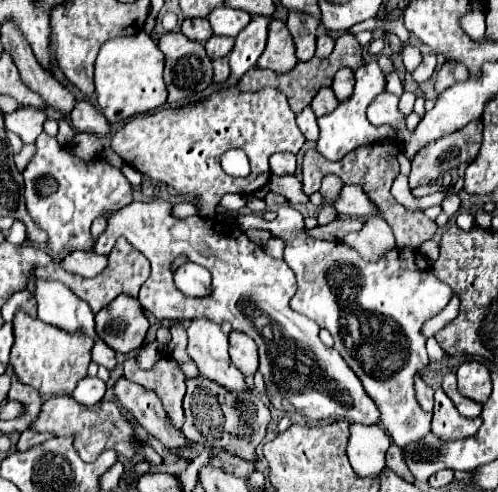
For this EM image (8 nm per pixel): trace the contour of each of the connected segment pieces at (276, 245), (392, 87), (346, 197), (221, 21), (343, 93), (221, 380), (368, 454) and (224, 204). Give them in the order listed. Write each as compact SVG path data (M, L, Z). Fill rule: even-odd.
M270 238L264 250L268 252L268 256L272 256L272 258L278 258L278 260L280 260L280 258L284 258L284 254L282 254L282 252L284 252L284 248L286 248L286 244L284 244L282 240L278 240L278 238Z
M391 72L386 75L386 87L385 90L400 97L404 91L402 81L397 72Z
M360 186L342 188L340 198L336 200L336 210L340 216L362 216L362 218L376 216L376 218L382 218L382 214L368 200L366 192Z
M218 6L214 8L214 12L210 12L208 20L210 20L214 35L236 38L246 28L246 24L252 20L252 16L244 10Z
M342 68L336 72L334 76L334 84L332 84L332 90L336 94L336 98L340 102L348 100L352 96L352 90L354 90L354 72L350 68Z
M196 318L188 328L188 354L204 378L220 384L228 392L250 390L240 370L230 362L228 338L218 324L212 324L206 318Z
M350 424L346 454L358 476L378 476L384 470L384 456L388 446L390 438L378 424ZM370 446L378 446L378 450L372 450Z
M224 194L220 200L220 208L226 212L238 212L240 208L244 208L246 204L246 196L238 196L238 194Z

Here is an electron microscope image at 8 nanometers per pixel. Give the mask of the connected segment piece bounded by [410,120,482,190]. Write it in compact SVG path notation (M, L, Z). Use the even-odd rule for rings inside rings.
M472 120L464 128L428 144L420 150L420 154L412 160L410 172L410 188L432 184L440 178L440 174L458 168L464 162L476 158L476 152L482 144L482 122Z

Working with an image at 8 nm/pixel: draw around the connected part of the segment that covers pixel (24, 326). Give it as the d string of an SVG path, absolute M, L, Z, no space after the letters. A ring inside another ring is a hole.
M24 312L14 316L14 346L10 352L10 364L20 382L34 386L44 396L72 394L76 384L86 376L90 364L92 340L86 336L68 336L60 328L52 328L38 318L30 318Z

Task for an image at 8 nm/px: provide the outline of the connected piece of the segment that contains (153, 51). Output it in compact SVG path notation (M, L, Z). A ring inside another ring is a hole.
M138 32L128 38L108 40L100 48L100 54L96 58L96 70L94 70L96 100L104 116L112 124L116 124L116 122L124 122L134 114L150 112L164 106L168 100L168 90L162 72L164 72L164 56L148 34Z

